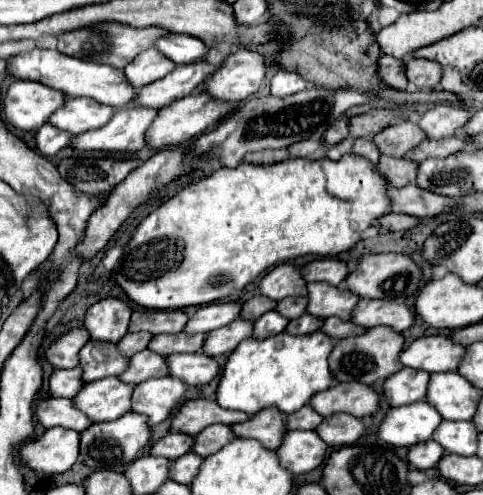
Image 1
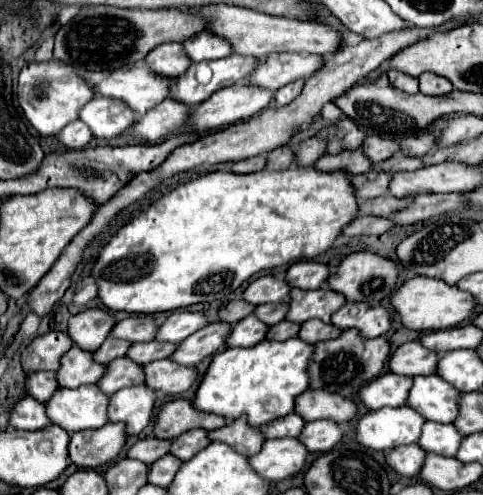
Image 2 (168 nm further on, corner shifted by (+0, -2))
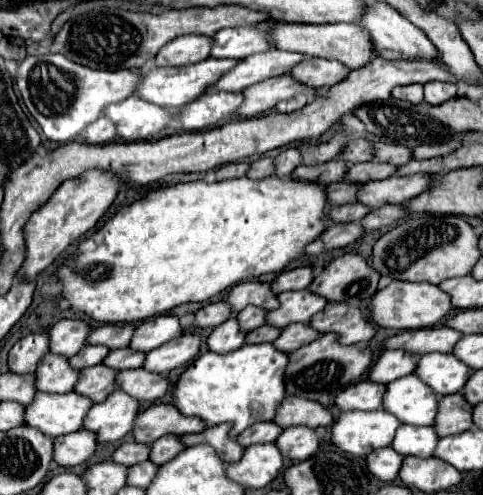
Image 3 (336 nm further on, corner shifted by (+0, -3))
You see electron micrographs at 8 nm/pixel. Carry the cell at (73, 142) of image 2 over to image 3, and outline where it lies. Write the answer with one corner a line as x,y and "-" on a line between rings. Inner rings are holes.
103,116
83,130
83,140
87,144
105,144
105,142
113,142
115,138
117,138
115,126
111,126
111,122

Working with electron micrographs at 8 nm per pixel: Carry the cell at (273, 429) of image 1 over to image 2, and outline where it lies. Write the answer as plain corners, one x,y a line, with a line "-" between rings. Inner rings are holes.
239,417
231,423
227,423
225,427
221,429
215,429
215,431
209,431
207,433
211,441
221,441
221,443
227,443
229,447
233,447
235,451
239,451
241,455
245,457
251,457
255,455
257,451
261,451
261,445
263,445
263,435
259,429
253,429
253,427
247,427
247,417

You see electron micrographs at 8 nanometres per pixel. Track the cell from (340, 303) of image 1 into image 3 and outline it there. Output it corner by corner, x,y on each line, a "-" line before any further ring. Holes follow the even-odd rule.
301,290
301,292
283,292
277,296
281,306
277,310
269,312
267,324
285,328
293,322
305,322
309,324
311,318
325,308
327,300
319,294
313,294
311,290

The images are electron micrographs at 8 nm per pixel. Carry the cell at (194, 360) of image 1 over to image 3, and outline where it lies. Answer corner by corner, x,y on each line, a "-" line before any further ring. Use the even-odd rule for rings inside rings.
145,368
119,372
117,384
119,390
125,390
139,402
155,402
157,398
163,398
171,386
167,376
159,372
147,372

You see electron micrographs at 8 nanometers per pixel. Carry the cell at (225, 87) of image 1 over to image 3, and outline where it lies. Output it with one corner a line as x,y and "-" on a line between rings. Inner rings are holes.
309,58
299,64
295,64
289,70
289,76
293,76
297,82
311,86
311,88
329,88
343,80
351,70
345,68
337,60
325,60
325,58

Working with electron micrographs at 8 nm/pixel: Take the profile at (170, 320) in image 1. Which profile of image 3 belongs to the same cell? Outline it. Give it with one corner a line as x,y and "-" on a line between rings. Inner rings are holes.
105,324
91,332
89,344
107,344
107,348
127,348
133,338
133,324

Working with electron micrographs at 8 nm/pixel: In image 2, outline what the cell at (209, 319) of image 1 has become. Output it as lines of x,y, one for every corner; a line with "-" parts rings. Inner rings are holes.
175,311
159,327
159,331
155,335
155,341
161,341
161,343
181,343
187,335
195,333
197,329
201,329
205,325
207,325
207,317
203,313

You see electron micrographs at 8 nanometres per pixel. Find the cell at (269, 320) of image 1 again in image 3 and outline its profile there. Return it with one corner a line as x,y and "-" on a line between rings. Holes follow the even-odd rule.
233,316
231,320
213,328
211,336
207,338
207,346
211,352
223,354
223,352
231,352
231,350
241,348
245,344
245,338
247,338
247,332
241,330
239,320

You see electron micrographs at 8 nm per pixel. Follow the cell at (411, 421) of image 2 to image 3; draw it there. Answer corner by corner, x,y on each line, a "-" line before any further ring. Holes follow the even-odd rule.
343,412
333,424
333,444
343,452
355,456
367,456
371,450
391,446
401,420
395,420
391,412

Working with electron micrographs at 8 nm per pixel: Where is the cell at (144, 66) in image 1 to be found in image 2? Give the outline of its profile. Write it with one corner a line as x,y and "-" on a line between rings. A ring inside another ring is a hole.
163,43
155,47
145,61
153,71
165,77
179,77
191,65
189,55
183,51
183,43

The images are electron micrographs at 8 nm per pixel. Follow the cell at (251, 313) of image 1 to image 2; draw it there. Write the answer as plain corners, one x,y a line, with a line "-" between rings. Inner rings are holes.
229,301
225,307
219,309
219,319
233,325
233,323
245,319
247,315
251,315
253,309
255,309
255,305
251,305
247,301

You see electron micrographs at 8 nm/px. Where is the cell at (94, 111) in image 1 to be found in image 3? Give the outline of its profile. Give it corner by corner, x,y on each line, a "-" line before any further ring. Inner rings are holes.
129,96
119,104
109,104
103,110
103,116
115,124
117,138
125,142
145,140
171,122
171,110
155,108
135,96

